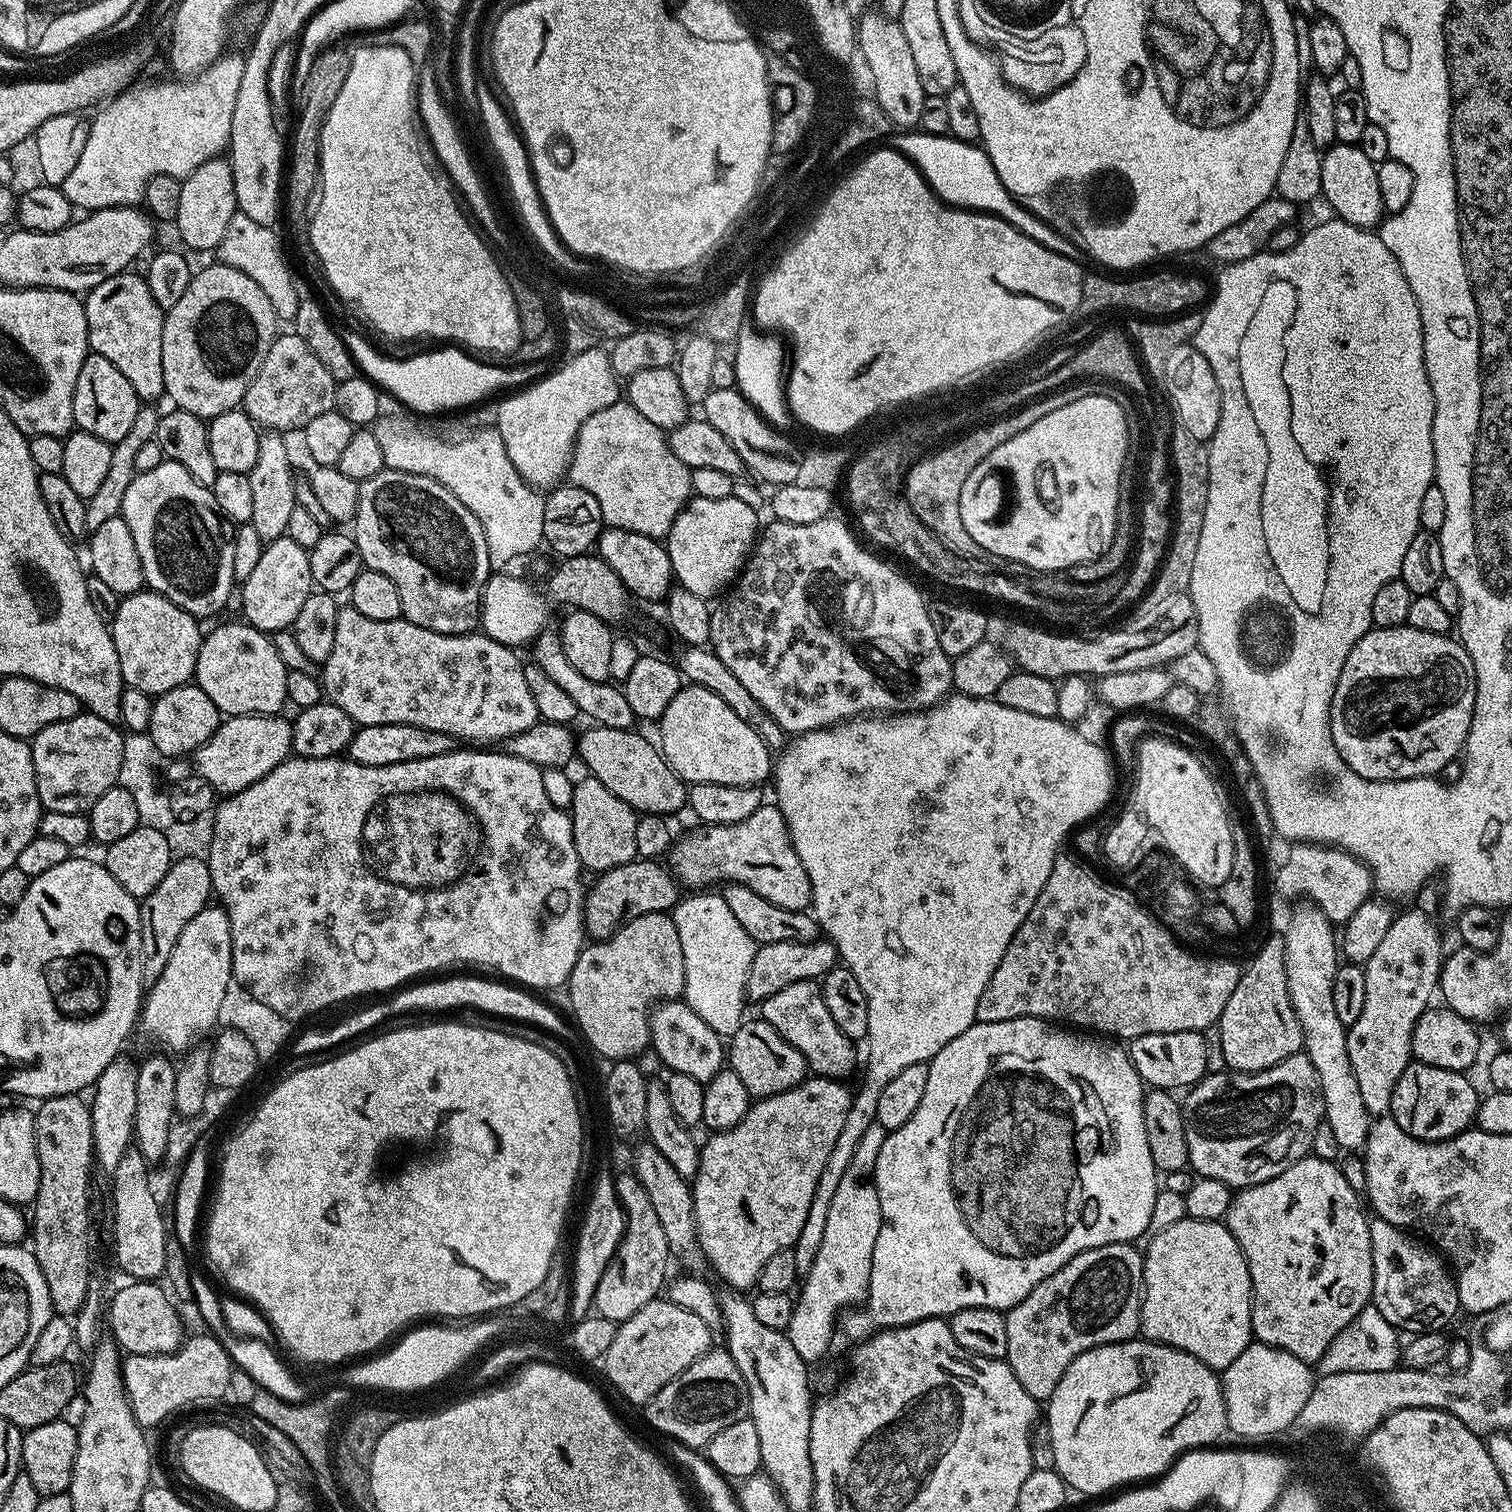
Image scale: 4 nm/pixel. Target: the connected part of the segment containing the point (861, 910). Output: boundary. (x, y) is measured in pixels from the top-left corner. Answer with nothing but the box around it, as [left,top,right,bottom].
[770,694,1113,1274]

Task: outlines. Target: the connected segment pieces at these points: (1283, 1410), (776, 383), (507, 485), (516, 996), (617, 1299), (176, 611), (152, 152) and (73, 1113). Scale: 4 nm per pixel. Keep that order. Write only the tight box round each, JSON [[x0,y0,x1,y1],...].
[[1222,1342,1314,1440],[732,322,795,433],[371,414,544,570],[291,976,560,1056],[592,1171,670,1322],[110,590,202,698],[58,54,243,213],[30,1094,94,1318]]

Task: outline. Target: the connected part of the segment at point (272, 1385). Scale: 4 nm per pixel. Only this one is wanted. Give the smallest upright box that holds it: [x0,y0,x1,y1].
[191,1272,308,1403]

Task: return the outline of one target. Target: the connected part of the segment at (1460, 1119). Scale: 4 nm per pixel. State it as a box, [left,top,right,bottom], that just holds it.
[1392,1062,1481,1140]

